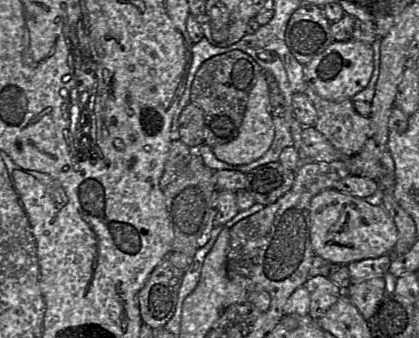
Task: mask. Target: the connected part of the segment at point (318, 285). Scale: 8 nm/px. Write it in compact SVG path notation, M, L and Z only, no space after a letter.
M325 276L309 278L304 286L310 296L308 316L313 320L323 317L344 294L344 290Z

